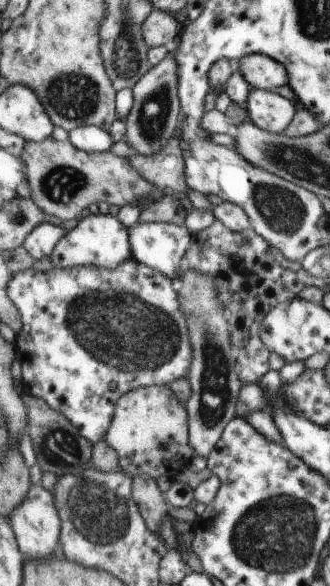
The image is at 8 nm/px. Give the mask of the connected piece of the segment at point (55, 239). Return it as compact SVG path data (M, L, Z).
M44 223L36 227L23 245L24 250L32 260L49 257L64 236L65 230L52 223Z

